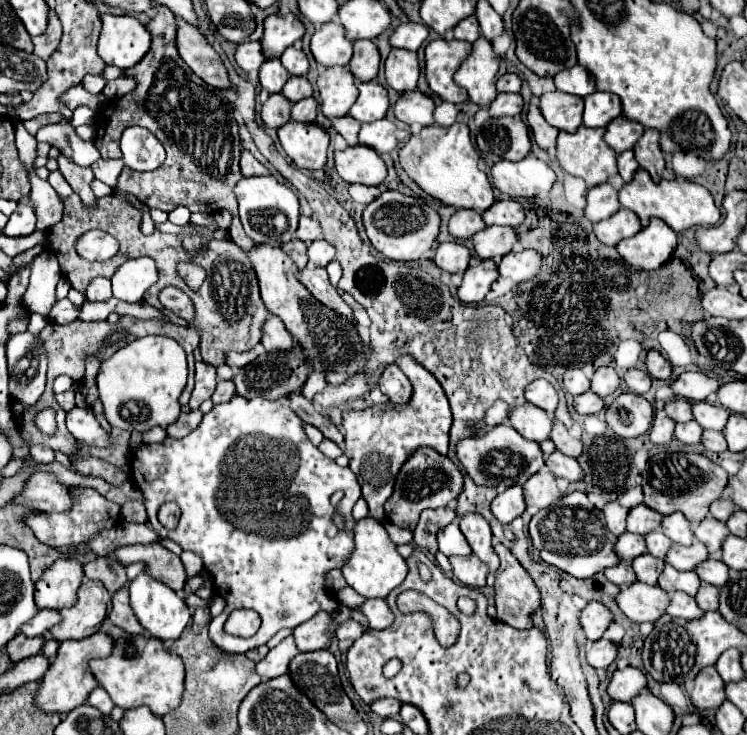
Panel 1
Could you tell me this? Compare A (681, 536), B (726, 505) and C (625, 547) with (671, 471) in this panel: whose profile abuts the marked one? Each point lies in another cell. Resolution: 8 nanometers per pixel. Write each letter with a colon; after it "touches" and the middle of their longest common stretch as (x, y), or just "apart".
A: touches (682, 513)
B: touches (711, 503)
C: apart

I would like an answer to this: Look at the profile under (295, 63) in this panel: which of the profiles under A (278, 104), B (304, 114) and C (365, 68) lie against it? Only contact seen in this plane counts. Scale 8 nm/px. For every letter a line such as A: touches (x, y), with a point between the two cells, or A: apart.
A: apart
B: apart
C: apart

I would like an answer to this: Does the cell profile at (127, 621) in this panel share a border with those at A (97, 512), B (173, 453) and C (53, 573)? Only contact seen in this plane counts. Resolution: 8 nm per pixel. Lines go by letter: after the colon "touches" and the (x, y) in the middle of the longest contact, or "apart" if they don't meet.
A: apart
B: apart
C: apart

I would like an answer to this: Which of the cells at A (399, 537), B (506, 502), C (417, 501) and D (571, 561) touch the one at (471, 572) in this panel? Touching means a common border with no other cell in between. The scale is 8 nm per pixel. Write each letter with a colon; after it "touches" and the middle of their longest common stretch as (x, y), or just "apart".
A: apart
B: apart
C: apart
D: apart

